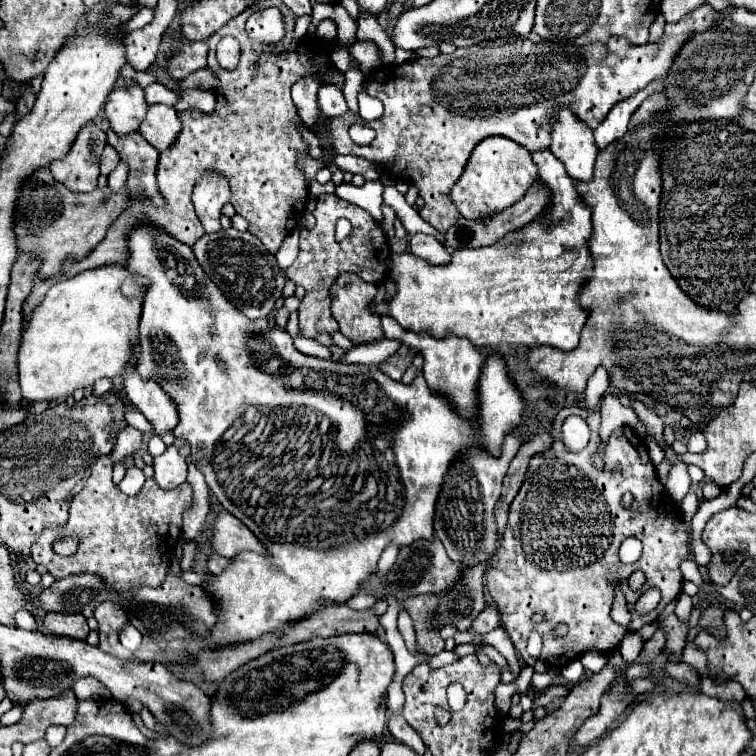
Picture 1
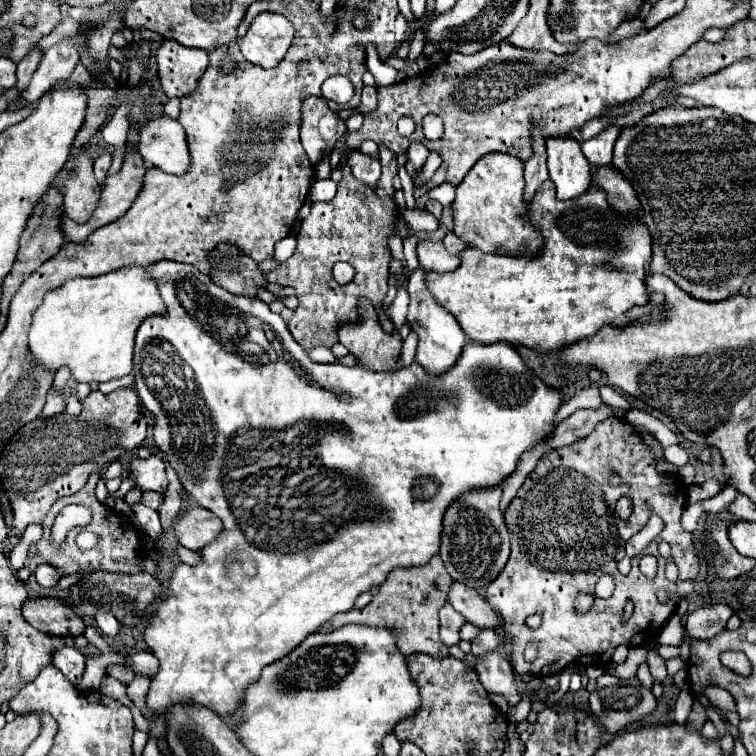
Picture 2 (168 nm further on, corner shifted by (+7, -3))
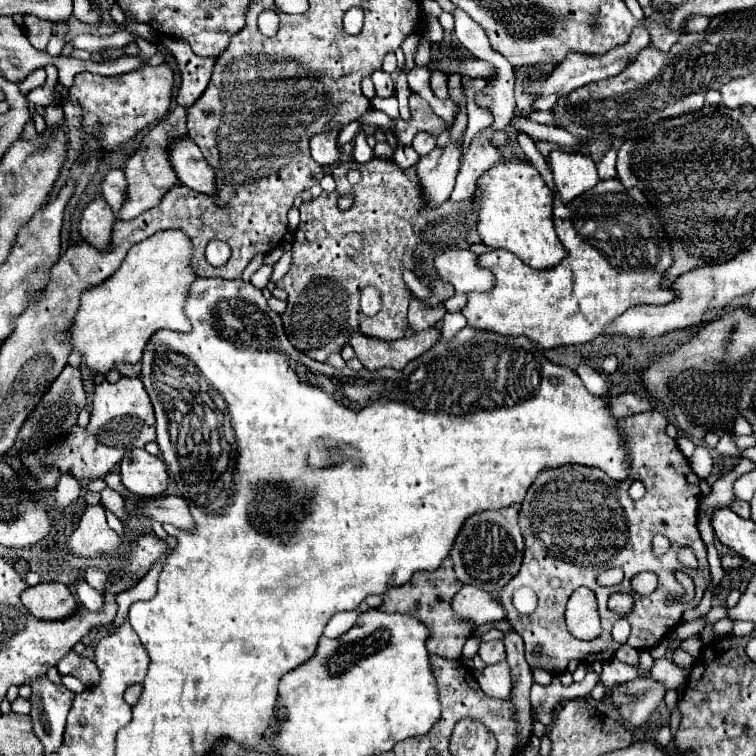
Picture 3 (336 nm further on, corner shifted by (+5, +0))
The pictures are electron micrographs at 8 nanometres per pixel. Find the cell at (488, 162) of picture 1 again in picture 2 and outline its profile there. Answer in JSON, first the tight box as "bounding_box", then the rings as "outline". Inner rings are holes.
{"bounding_box":[453,153,541,257],"outline":[[[487,153],[469,169],[453,201],[453,233],[471,249],[483,253],[511,253],[533,257],[541,245],[541,235],[525,221],[527,207],[523,205],[523,161],[507,153]]]}

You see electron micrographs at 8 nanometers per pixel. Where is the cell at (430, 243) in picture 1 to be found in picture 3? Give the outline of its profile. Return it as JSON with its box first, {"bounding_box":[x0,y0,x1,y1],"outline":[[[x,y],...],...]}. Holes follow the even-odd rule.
{"bounding_box":[435,250,495,292],"outline":[[[445,250],[435,258],[435,270],[445,282],[453,284],[455,292],[487,292],[495,284],[491,270],[479,266],[471,250]]]}

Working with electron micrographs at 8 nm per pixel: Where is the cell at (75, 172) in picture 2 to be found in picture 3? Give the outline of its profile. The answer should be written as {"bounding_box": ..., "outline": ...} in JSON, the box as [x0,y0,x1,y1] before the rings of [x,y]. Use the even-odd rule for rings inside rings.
{"bounding_box":[79,196,115,252],"outline":[[[97,196],[85,208],[79,230],[81,230],[81,236],[85,242],[99,248],[99,252],[105,252],[111,246],[113,224],[115,224],[115,216],[113,216],[111,208],[107,206],[107,202],[101,196]]]}

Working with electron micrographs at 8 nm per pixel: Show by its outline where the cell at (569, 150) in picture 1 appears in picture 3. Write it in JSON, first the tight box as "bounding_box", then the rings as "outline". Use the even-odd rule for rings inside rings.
{"bounding_box":[551,152,599,202],"outline":[[[551,152],[553,182],[563,202],[571,202],[599,182],[595,162],[583,154]]]}

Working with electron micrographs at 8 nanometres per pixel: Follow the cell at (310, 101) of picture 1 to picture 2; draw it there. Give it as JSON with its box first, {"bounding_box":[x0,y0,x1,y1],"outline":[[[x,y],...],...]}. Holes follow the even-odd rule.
{"bounding_box":[301,97,347,165],"outline":[[[307,97],[301,105],[301,143],[309,161],[317,165],[325,153],[331,153],[335,143],[347,131],[345,121],[333,113],[321,97]]]}

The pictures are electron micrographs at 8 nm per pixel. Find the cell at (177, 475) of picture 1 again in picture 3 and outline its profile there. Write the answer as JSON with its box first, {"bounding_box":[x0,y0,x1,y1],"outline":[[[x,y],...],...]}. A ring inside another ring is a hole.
{"bounding_box":[121,448,167,498],"outline":[[[141,448],[129,450],[121,460],[123,486],[141,498],[161,496],[167,488],[167,468],[161,458],[147,454]]]}

